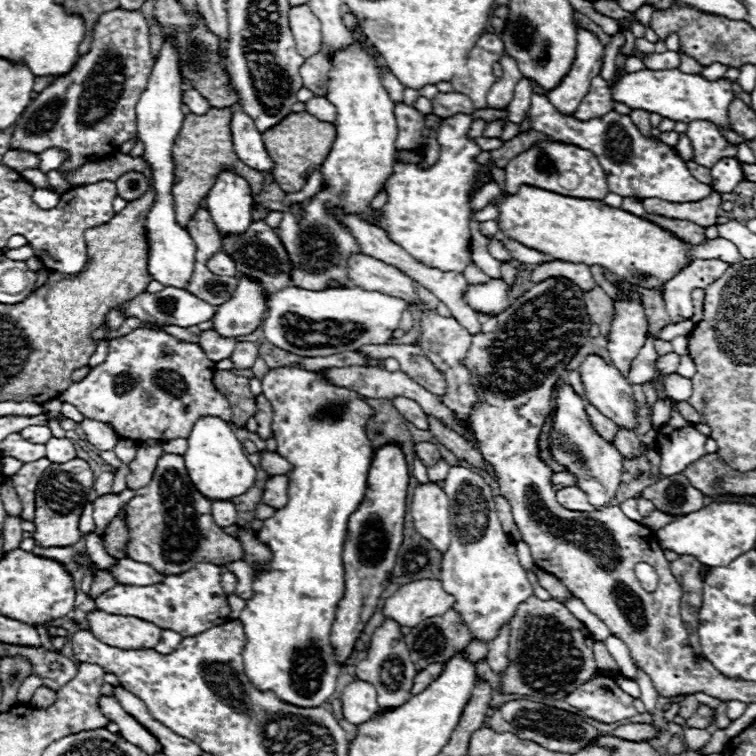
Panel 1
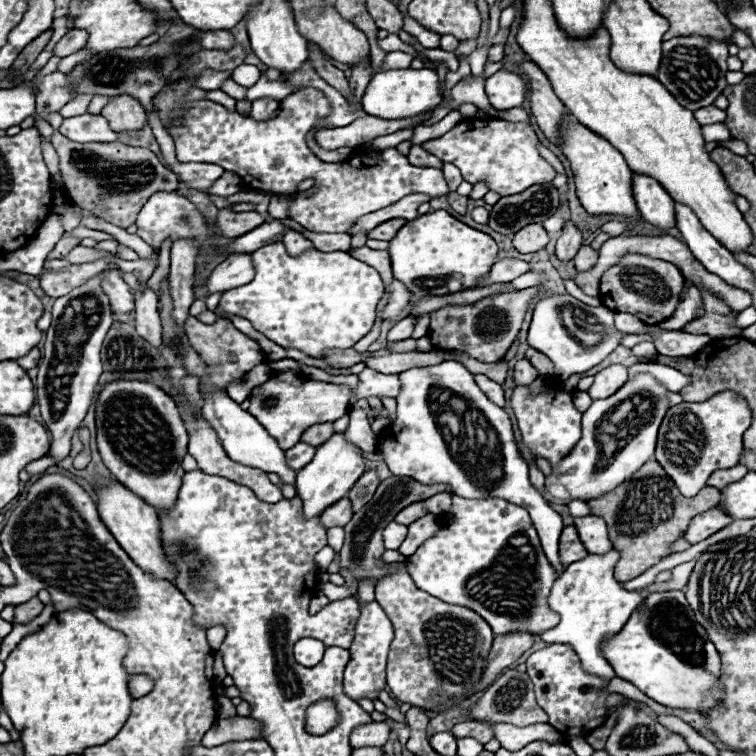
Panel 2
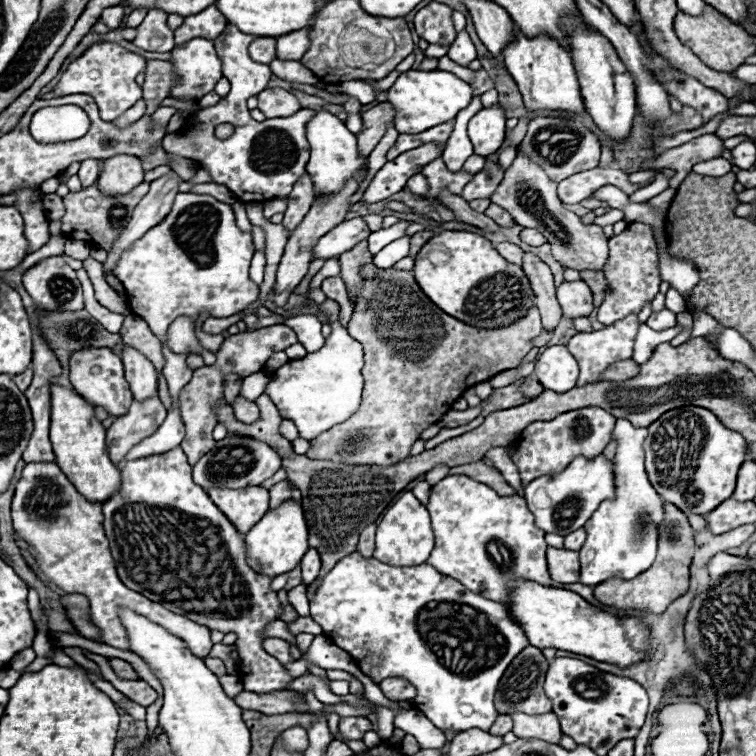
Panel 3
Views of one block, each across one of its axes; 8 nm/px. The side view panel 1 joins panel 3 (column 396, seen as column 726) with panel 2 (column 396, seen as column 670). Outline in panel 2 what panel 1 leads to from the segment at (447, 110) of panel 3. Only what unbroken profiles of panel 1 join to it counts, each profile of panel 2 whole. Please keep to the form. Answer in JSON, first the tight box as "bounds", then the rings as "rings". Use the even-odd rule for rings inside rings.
{"bounds":[362,68,442,120],"rings":[[[422,68],[422,70],[386,70],[378,72],[372,76],[364,96],[362,96],[362,108],[364,112],[384,118],[384,120],[400,120],[400,118],[410,118],[422,112],[432,110],[442,102],[442,92],[440,92],[440,78],[436,70]]]}

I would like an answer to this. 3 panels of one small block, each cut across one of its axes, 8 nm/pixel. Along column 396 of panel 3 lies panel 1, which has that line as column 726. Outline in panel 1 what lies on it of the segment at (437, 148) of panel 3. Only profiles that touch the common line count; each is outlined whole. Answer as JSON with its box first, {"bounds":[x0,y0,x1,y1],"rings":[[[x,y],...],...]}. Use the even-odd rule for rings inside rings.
{"bounds":[712,158,744,194],"rings":[[[722,158],[712,166],[712,188],[718,194],[724,192],[732,192],[742,180],[744,180],[744,172],[742,172],[742,162],[738,158]]]}

